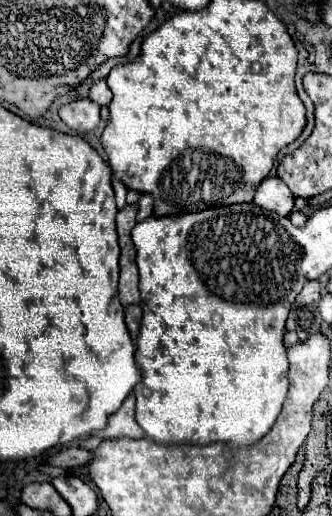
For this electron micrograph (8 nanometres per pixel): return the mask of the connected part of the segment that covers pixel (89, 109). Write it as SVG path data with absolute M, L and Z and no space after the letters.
M81 98L61 106L59 116L75 132L91 132L99 124L99 104L89 98Z

